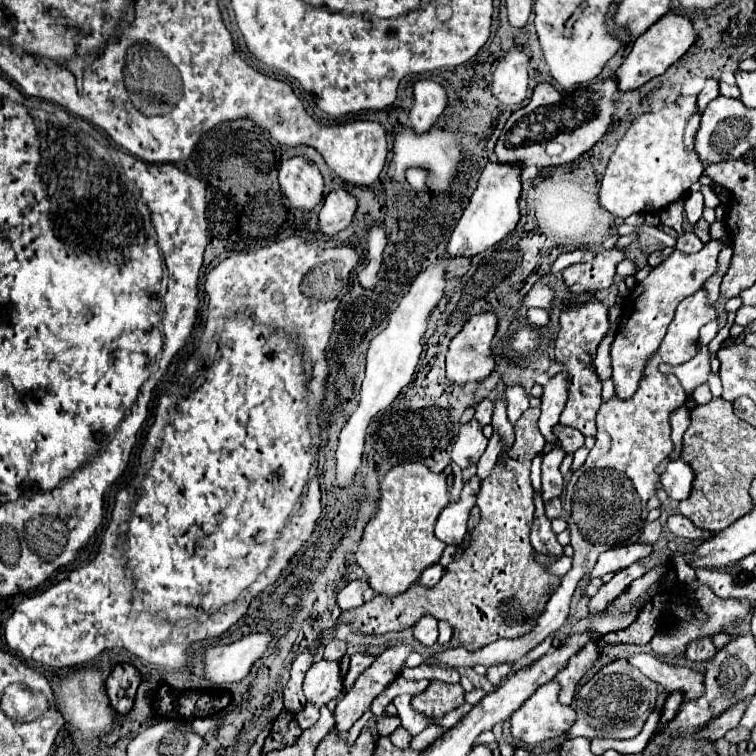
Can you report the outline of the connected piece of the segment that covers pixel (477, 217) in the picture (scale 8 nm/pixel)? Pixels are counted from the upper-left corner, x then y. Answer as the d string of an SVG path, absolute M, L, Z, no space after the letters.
M490 161L478 179L478 187L470 197L468 207L464 209L462 217L458 219L454 233L448 243L448 255L450 257L472 257L488 247L502 241L518 223L520 209L518 209L518 197L522 191L522 163L498 163Z

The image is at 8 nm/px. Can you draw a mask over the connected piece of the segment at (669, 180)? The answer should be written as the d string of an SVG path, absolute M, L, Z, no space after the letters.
M696 95L678 97L660 111L640 115L618 143L606 167L600 185L600 205L616 217L630 217L634 213L652 213L678 201L704 171L698 153L694 151L694 137L700 127L700 109Z

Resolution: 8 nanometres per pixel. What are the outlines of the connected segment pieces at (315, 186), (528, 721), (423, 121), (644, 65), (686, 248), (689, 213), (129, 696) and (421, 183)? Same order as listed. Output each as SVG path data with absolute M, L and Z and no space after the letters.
M296 155L282 161L278 169L278 181L280 181L282 193L296 209L310 211L322 201L324 179L316 163L304 155Z
M550 681L546 685L542 685L540 689L534 691L534 695L530 699L526 699L526 703L514 711L514 715L510 717L512 721L512 737L524 745L538 745L542 741L550 741L556 739L560 735L564 735L576 721L576 711L570 705L562 705L558 701L558 693L560 693L560 685L556 681Z
M430 79L418 81L414 85L414 107L410 111L410 127L416 133L428 131L444 113L446 105L448 97L442 85Z
M674 13L664 15L658 23L654 23L644 35L640 35L636 39L630 55L618 67L618 71L614 75L618 91L622 91L622 93L634 91L634 89L642 87L646 81L650 81L652 77L662 75L670 65L674 65L690 49L690 45L694 41L696 41L696 33L694 33L694 27L692 27L690 19L674 15Z
M684 232L677 238L676 249L684 253L696 253L704 247L704 243L694 233Z
M692 193L688 199L686 199L686 223L688 225L696 225L696 221L702 217L702 211L704 211L704 197L702 193Z
M120 663L114 667L110 677L106 679L106 693L116 713L126 715L132 709L138 685L140 685L140 673L136 667L128 663Z
M408 169L406 179L408 179L408 185L412 187L414 193L426 189L426 171L424 169Z

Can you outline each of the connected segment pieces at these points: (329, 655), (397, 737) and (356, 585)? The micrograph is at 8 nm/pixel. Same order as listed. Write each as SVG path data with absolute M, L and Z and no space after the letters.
M332 639L326 647L324 647L324 659L326 661L340 661L346 653L346 641L344 639Z
M398 727L392 735L390 735L390 741L400 747L400 749L408 749L410 747L410 741L412 741L412 735L404 729L404 727Z
M356 579L350 581L340 593L338 593L338 605L342 611L352 609L352 607L360 607L364 603L364 589L368 589L368 581L366 579Z

